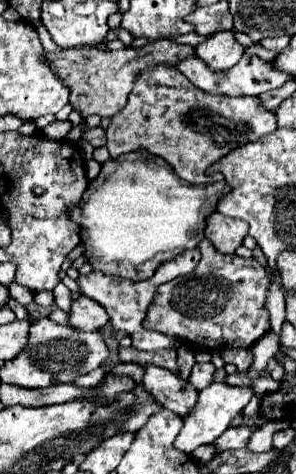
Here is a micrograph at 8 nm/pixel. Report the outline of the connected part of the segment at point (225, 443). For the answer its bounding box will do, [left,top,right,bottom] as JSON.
[213,424,263,452]

